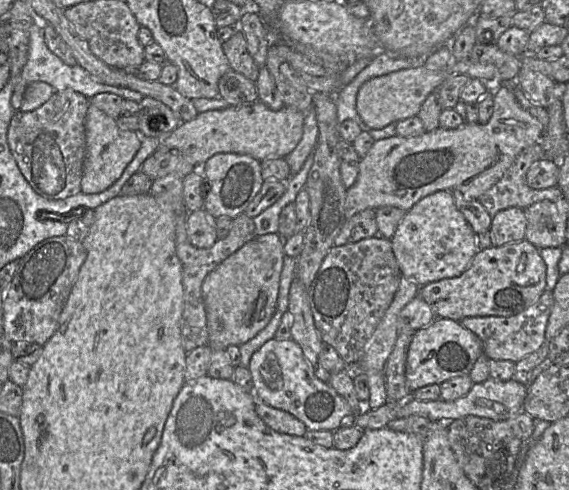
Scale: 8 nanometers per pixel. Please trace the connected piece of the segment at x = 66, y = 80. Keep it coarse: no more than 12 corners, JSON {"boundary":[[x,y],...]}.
{"boundary":[[43,23],[30,27],[20,81],[43,81],[88,99],[114,93],[139,103],[144,95],[96,81],[79,64],[65,64],[47,47]]}

